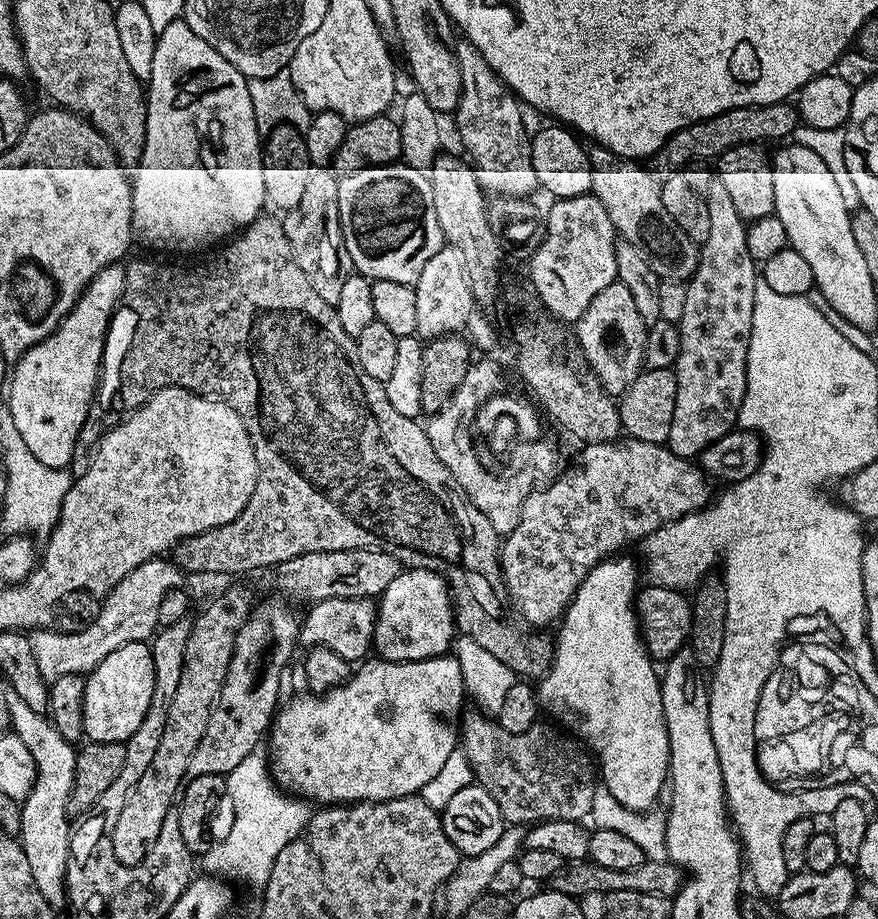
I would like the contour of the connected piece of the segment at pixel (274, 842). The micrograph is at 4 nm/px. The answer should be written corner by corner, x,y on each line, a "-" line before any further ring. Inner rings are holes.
260,750
251,752
238,762
238,766
234,766
232,772
227,773
226,796
229,801
232,799
232,825
224,841
213,843
202,856
203,871
207,875
230,882
241,880
244,884
253,884
256,890
263,889
270,878
274,858
278,858
279,852
304,833
310,815
309,805
303,799
278,787
277,781
270,775
269,757
262,753

